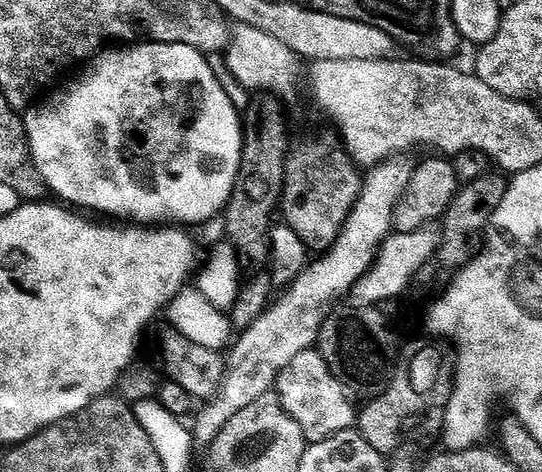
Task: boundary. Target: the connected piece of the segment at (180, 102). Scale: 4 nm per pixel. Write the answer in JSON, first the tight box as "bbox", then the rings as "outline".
{"bbox":[22,41,243,225],"outline":[[[140,41],[134,45],[104,49],[90,60],[89,66],[92,67],[92,71],[85,72],[76,83],[67,83],[60,91],[52,90],[44,103],[36,102],[28,107],[22,116],[23,127],[27,131],[27,144],[31,147],[31,159],[41,177],[47,182],[48,188],[54,194],[56,191],[64,199],[60,200],[72,208],[88,207],[91,211],[100,211],[101,214],[112,215],[115,219],[132,219],[131,223],[135,225],[207,223],[218,211],[220,214],[226,208],[233,193],[233,185],[237,181],[237,169],[241,165],[243,148],[243,124],[241,111],[234,107],[233,101],[218,83],[208,63],[208,56],[189,45]]]}

